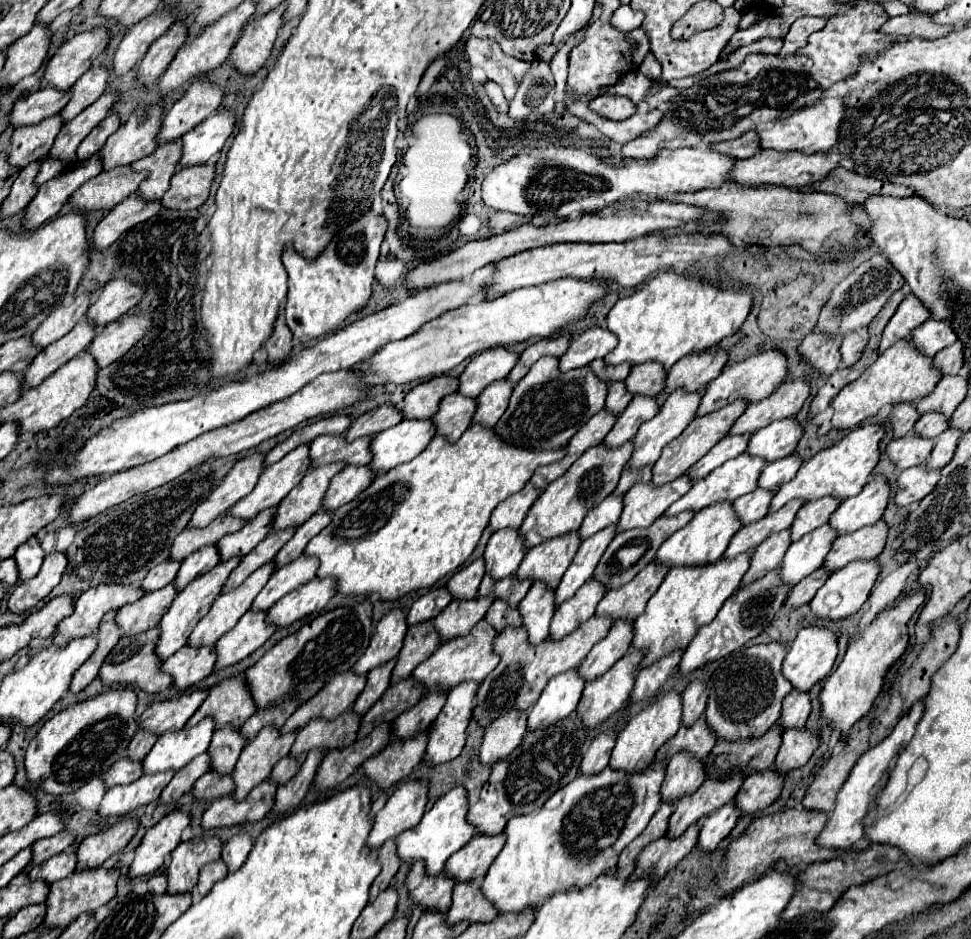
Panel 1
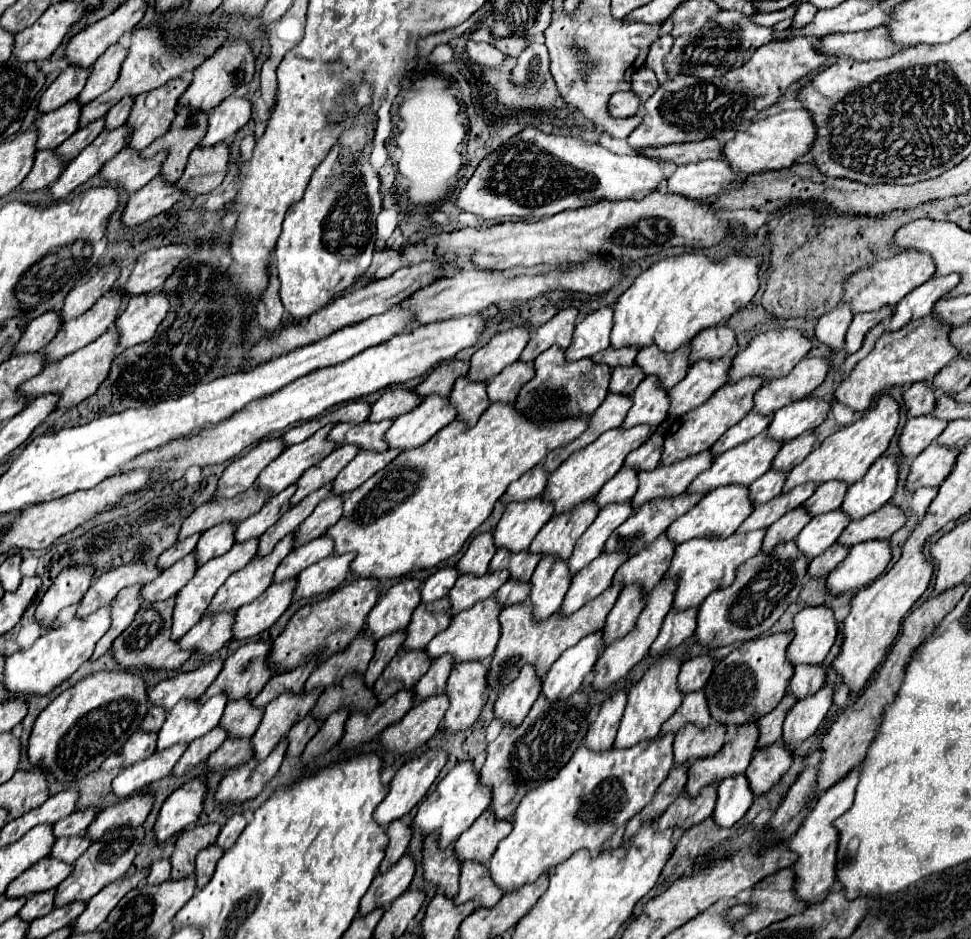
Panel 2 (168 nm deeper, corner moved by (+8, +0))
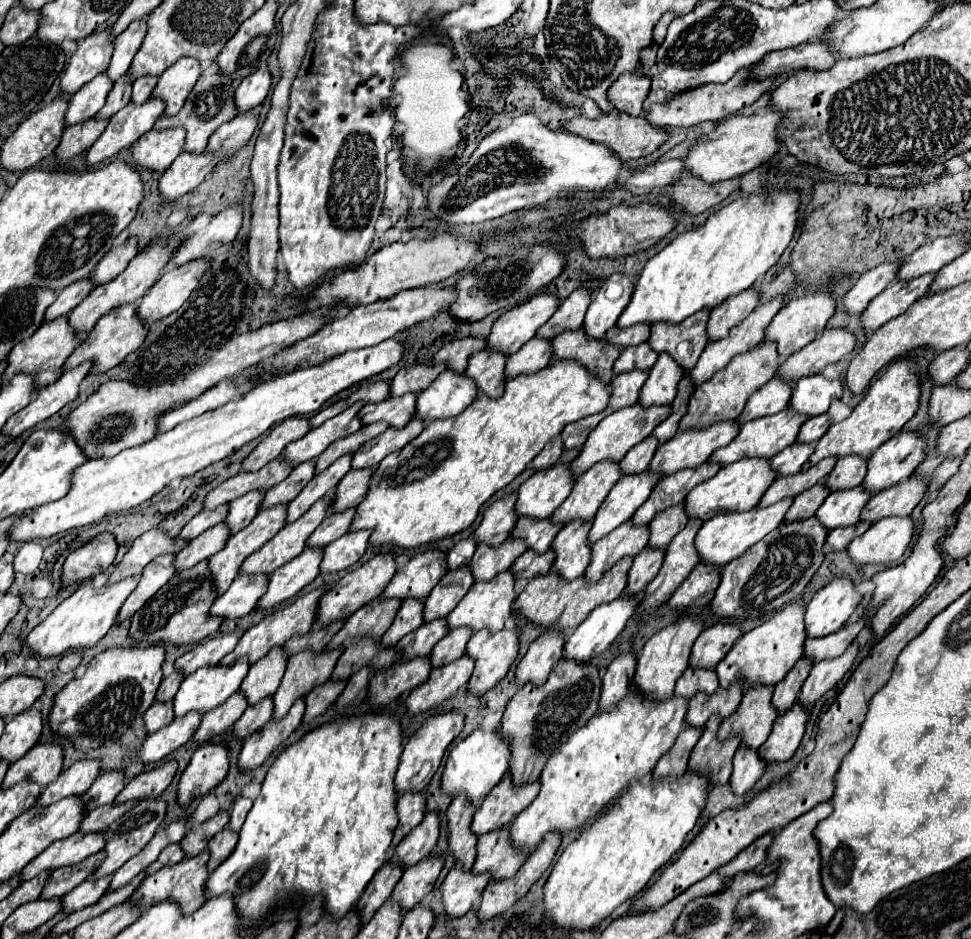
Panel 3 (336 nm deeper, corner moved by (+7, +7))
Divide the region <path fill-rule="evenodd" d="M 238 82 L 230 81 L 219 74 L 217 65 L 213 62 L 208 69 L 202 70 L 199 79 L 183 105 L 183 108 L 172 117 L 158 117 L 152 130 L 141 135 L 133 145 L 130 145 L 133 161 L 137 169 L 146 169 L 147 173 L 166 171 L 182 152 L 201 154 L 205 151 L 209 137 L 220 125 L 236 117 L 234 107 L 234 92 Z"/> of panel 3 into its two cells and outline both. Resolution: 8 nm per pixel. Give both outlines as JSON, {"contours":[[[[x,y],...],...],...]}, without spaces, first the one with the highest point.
{"contours":[[[[213,62],[208,69],[202,70],[199,79],[195,82],[193,90],[189,92],[189,96],[183,105],[183,108],[172,117],[158,117],[152,130],[165,131],[181,127],[185,129],[186,138],[183,146],[183,152],[201,154],[205,151],[209,137],[214,133],[220,125],[226,123],[233,117],[236,117],[237,111],[234,107],[234,92],[238,86],[238,82],[230,81],[219,74],[217,65]]],[[[181,127],[165,131],[149,130],[130,145],[133,161],[137,169],[146,169],[147,173],[166,171],[183,152],[186,132]]]]}

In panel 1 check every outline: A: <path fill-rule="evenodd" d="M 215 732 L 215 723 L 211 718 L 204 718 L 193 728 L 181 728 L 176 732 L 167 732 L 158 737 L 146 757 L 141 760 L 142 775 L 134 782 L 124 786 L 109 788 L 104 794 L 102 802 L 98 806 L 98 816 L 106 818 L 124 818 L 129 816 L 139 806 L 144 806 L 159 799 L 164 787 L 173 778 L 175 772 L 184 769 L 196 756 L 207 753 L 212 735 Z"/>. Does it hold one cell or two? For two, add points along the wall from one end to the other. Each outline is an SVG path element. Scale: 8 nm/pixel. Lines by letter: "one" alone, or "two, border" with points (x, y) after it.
A: two, border (174, 772), (164, 770), (158, 773), (142, 775)

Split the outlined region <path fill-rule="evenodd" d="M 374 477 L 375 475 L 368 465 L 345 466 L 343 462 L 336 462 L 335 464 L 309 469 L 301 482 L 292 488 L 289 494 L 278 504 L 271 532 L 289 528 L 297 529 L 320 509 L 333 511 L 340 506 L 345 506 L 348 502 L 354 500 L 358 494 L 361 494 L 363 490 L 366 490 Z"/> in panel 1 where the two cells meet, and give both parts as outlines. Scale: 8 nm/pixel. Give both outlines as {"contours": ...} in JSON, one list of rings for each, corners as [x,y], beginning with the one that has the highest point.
{"contours":[[[[336,462],[309,469],[301,482],[278,504],[271,532],[297,529],[319,512],[330,481],[344,468],[343,462]]],[[[368,465],[345,466],[330,481],[330,485],[324,494],[321,509],[333,511],[340,506],[345,506],[363,490],[366,490],[374,477],[375,475]]]]}

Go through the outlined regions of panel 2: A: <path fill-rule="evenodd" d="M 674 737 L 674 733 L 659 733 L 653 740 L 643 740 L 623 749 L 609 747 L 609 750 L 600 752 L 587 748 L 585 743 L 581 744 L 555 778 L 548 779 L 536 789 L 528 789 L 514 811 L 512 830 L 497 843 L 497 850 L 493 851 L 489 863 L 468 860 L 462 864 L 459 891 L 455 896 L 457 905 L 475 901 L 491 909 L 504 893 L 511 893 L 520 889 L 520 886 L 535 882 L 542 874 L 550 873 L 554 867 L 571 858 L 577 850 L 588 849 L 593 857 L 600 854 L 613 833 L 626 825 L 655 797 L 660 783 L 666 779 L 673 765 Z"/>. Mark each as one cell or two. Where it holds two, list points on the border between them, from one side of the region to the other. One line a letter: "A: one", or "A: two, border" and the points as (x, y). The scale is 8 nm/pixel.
A: two, border (489, 863), (488, 872), (492, 880), (504, 892)

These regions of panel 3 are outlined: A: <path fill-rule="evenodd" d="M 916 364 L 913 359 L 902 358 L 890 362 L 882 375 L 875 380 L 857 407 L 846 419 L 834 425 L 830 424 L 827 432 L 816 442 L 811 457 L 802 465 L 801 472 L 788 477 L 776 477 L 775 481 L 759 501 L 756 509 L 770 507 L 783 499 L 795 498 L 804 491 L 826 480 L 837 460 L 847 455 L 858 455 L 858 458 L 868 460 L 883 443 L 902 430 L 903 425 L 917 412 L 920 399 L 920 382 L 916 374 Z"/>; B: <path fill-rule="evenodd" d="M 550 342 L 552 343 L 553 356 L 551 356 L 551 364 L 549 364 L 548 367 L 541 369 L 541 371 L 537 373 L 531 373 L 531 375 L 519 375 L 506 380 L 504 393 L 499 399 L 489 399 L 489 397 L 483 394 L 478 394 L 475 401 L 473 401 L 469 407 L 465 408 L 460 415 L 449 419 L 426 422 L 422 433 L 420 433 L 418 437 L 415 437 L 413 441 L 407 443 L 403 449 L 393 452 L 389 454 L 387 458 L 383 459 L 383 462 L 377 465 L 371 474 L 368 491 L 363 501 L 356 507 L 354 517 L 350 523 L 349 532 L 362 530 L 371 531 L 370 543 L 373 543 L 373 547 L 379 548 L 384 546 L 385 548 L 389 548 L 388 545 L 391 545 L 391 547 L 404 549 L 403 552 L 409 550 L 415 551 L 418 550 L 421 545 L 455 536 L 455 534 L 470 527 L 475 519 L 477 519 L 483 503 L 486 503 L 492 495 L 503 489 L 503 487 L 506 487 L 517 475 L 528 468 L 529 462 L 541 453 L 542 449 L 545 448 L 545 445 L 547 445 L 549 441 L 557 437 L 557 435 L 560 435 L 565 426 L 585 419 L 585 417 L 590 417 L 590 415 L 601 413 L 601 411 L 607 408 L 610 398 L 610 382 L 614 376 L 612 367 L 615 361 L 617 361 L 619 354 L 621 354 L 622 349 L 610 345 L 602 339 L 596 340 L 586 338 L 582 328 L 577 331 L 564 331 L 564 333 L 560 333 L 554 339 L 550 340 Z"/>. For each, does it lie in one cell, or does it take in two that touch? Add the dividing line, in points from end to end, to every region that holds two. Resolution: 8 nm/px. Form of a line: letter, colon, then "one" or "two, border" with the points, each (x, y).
A: two, border (838, 459), (836, 457), (823, 458), (807, 470), (801, 471)
B: two, border (551, 364), (560, 359), (574, 359), (582, 364), (598, 380), (609, 384)

